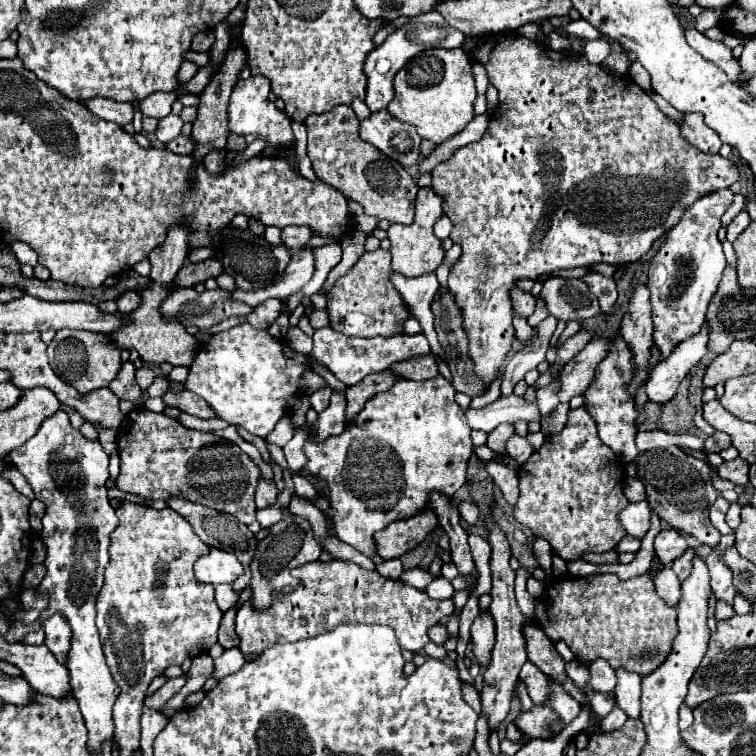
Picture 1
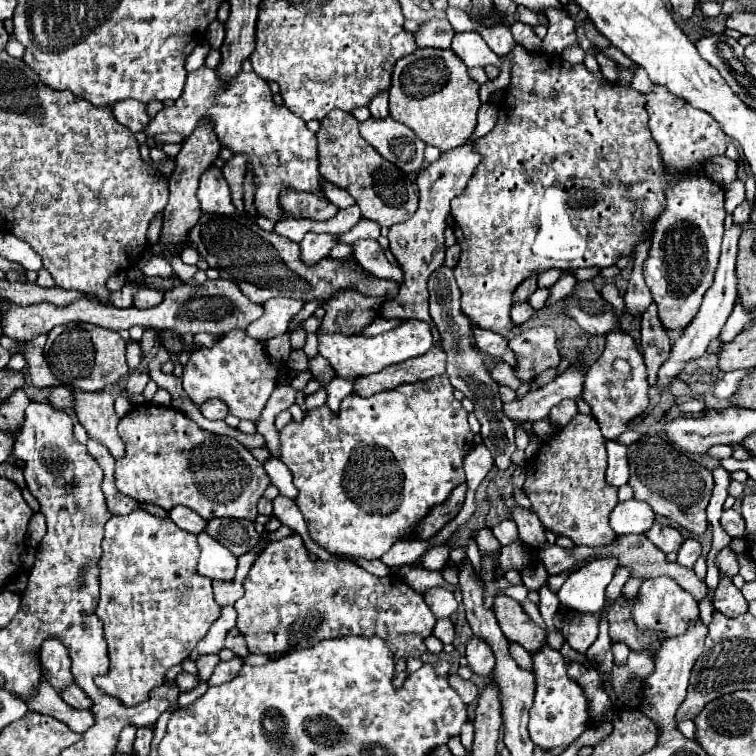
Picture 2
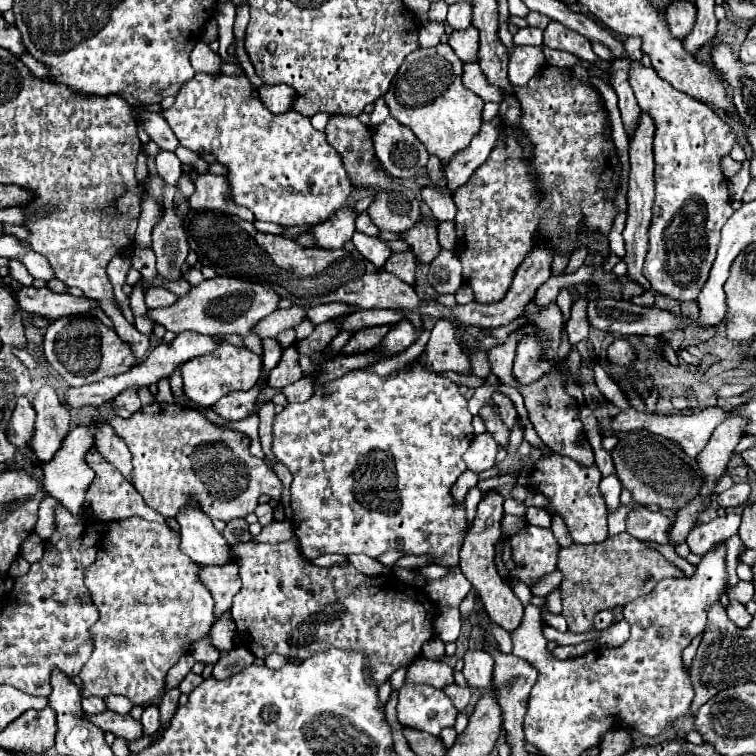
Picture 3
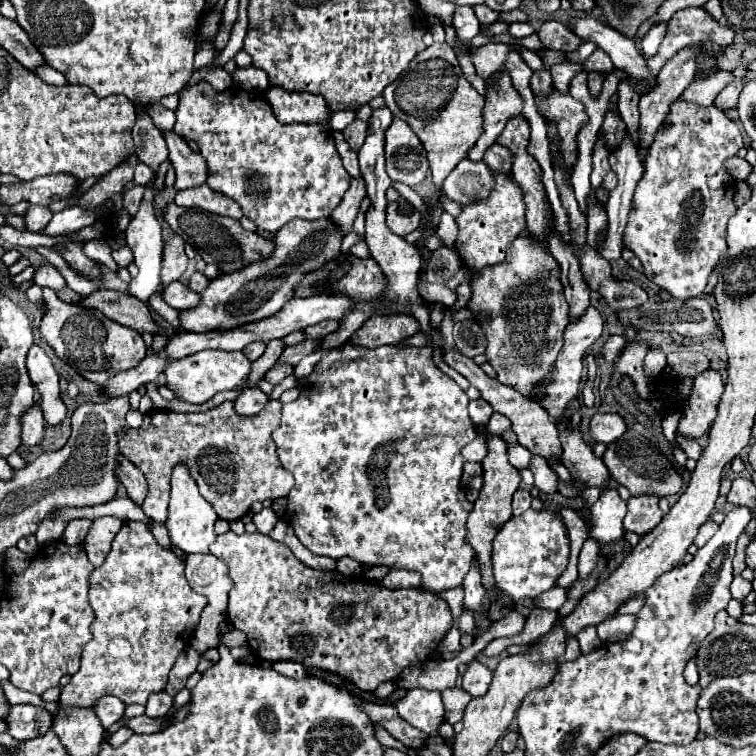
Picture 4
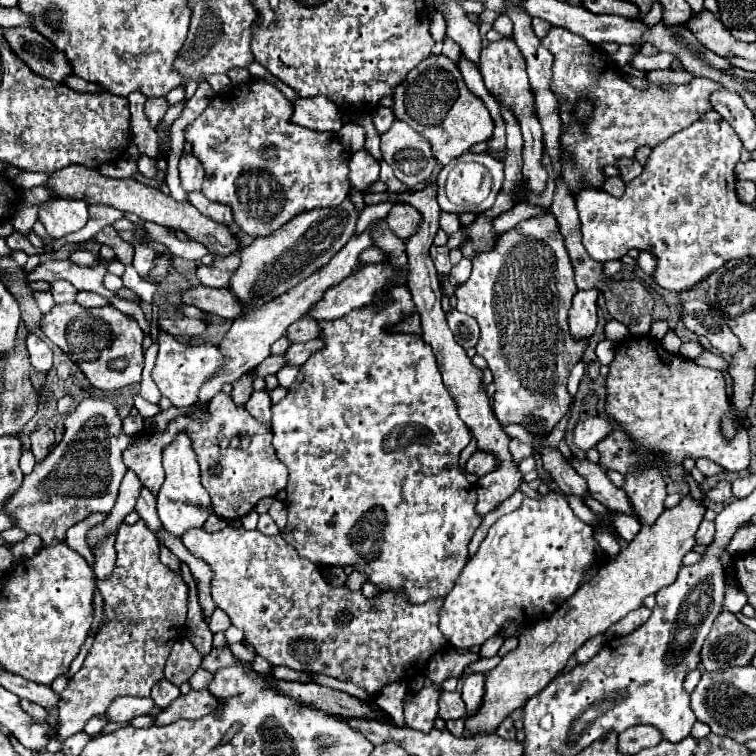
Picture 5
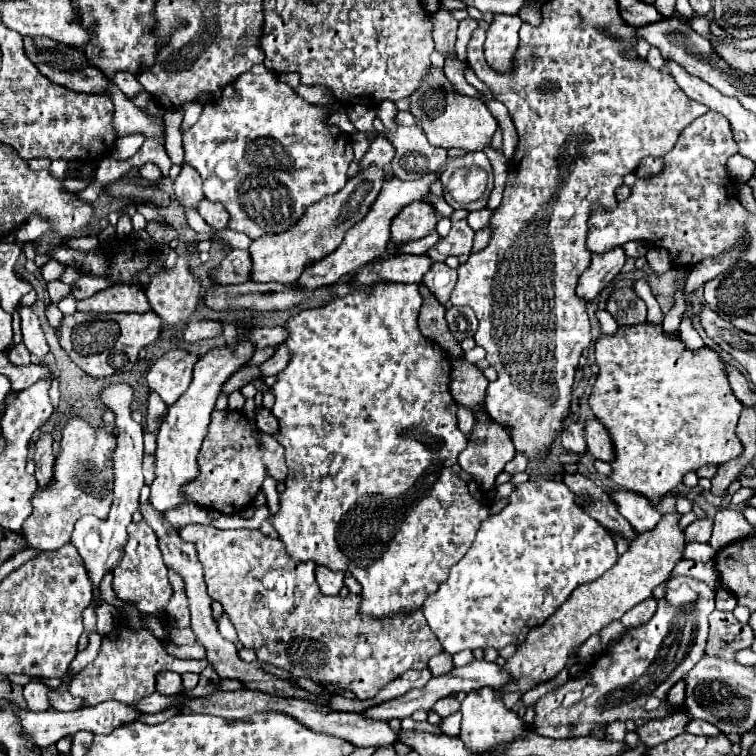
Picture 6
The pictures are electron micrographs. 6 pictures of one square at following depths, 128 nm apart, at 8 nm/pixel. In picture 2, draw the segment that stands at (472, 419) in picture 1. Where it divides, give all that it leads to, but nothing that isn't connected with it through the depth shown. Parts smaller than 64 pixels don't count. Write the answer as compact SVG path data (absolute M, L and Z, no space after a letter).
M580 364L566 368L556 380L548 382L546 386L524 394L518 400L512 400L502 406L504 416L510 420L524 424L524 422L538 422L544 420L552 406L560 404L566 398L578 398L584 386L584 370Z

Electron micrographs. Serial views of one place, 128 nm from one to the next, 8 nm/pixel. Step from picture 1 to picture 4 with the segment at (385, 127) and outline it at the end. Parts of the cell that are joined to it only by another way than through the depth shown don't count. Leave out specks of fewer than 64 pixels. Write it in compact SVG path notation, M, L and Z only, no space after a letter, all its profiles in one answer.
M394 118L386 130L386 172L394 182L416 186L428 176L428 160L422 142L412 128Z

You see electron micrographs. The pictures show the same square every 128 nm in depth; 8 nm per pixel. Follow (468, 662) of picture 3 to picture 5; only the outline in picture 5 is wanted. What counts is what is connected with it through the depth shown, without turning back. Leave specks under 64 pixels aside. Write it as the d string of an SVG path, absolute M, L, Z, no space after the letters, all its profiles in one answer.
M484 674L466 676L464 686L462 686L462 700L466 702L468 716L476 714L476 710L482 704L482 696L484 696Z

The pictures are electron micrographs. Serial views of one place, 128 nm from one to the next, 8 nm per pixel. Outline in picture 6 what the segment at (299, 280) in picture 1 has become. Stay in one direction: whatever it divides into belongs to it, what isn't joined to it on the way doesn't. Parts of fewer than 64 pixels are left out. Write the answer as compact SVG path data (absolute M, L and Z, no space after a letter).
M378 134L376 140L370 144L368 152L366 152L366 154L362 156L362 160L358 162L358 166L360 166L360 170L362 170L364 166L368 168L368 164L376 164L376 166L380 166L380 168L386 168L386 166L390 164L392 156L394 156L392 144L386 140L384 134Z

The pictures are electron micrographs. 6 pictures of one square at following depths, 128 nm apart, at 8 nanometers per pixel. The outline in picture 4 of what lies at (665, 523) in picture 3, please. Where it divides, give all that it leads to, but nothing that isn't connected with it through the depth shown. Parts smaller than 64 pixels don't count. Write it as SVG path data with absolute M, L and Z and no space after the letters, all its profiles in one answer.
M638 496L628 500L628 512L624 516L624 530L634 532L638 536L654 530L662 520L662 512L658 508L656 496Z

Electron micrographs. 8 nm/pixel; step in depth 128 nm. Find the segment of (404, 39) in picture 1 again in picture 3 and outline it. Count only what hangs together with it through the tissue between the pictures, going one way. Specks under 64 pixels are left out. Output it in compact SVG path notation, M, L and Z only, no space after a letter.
M380 98L380 100L376 100L374 102L374 112L370 114L370 120L372 120L372 124L374 126L378 126L380 122L384 122L386 120L386 116L390 114L390 110L388 110L388 106L386 106L386 102Z

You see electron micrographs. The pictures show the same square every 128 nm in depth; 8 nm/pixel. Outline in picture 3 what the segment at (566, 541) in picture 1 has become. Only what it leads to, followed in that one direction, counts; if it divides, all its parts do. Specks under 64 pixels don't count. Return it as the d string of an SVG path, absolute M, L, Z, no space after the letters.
M550 452L546 456L542 456L536 466L530 470L530 476L528 476L528 486L542 492L546 498L548 498L548 514L560 514L570 530L570 536L574 542L580 542L580 544L600 544L608 538L608 524L606 524L606 516L608 516L608 510L606 510L606 502L600 494L600 484L602 480L602 474L600 470L594 466L594 468L584 468L582 464L576 464L576 460L572 458L564 458L564 456L558 456L556 452Z

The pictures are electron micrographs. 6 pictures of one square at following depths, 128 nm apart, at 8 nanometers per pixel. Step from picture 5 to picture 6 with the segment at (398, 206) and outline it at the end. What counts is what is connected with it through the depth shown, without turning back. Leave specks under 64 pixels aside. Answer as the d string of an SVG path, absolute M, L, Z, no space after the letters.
M412 202L404 206L392 220L392 242L402 244L418 240L436 228L436 214L428 202Z

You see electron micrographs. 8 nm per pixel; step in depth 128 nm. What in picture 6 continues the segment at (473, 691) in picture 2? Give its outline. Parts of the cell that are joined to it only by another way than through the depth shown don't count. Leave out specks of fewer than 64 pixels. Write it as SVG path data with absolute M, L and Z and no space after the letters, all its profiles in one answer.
M448 696L448 698L442 698L432 710L438 712L442 718L446 718L446 716L450 716L450 714L454 714L454 712L460 710L460 702L454 696Z

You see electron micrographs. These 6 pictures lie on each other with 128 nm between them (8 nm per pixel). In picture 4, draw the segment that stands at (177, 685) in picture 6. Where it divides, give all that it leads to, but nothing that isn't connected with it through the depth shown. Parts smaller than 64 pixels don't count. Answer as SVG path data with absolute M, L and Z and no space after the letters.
M166 692L150 696L150 700L146 704L146 716L150 716L150 718L164 718L170 712L172 702L174 702L172 696L168 696Z

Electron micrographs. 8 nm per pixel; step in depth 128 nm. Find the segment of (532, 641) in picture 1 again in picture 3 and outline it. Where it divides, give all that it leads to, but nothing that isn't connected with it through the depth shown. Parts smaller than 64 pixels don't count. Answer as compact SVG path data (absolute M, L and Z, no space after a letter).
M494 490L488 492L484 496L484 500L478 504L478 514L474 518L474 524L468 530L464 544L460 548L460 568L462 568L462 574L468 578L468 582L478 590L480 600L484 602L484 608L490 616L490 620L496 626L512 632L512 628L520 626L520 620L524 616L524 606L514 596L508 582L504 578L500 578L500 574L496 572L496 566L494 566L494 544L500 540L500 534L502 534L502 528L500 528L500 520L504 516L502 504L504 504L504 498Z

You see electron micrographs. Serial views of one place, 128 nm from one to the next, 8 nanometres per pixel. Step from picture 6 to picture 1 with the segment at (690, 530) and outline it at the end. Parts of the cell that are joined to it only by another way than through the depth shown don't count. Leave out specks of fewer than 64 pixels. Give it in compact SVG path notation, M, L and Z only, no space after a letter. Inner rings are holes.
M734 502L734 504L730 506L730 510L728 510L728 514L726 514L726 524L728 524L732 530L736 530L736 528L740 526L740 504L738 504L738 502ZM694 548L686 550L686 554L682 554L676 562L672 562L672 570L676 572L678 580L686 580L690 576L692 570L692 558L694 558Z

